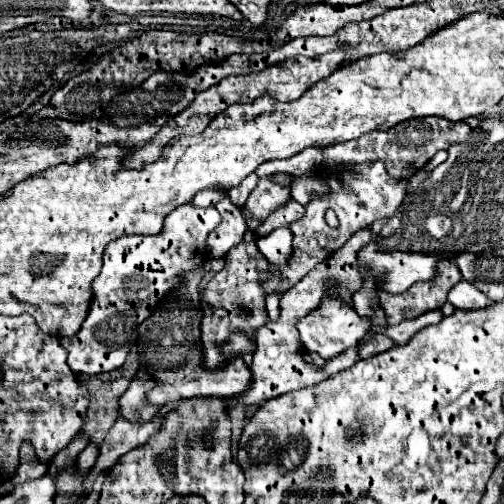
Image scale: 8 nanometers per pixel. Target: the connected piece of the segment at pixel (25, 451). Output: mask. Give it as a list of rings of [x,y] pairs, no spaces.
[[[25,440],[25,444],[21,444],[20,459],[15,477],[13,476],[10,480],[14,485],[17,485],[29,480],[29,478],[39,478],[39,476],[46,473],[49,464],[49,462],[39,462],[35,458],[33,446],[29,444],[29,440]]]

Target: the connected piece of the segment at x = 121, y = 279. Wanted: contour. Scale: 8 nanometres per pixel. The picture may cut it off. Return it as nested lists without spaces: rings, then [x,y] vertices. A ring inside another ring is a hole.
[[[183,204],[165,218],[165,224],[157,235],[123,236],[107,244],[103,252],[103,270],[93,282],[93,300],[89,314],[81,330],[67,338],[61,338],[61,346],[67,350],[67,364],[77,374],[101,374],[123,366],[129,346],[137,340],[137,326],[149,318],[159,296],[177,288],[179,272],[183,268],[195,268],[205,260],[207,234],[221,224],[221,214],[215,208],[195,208]]]

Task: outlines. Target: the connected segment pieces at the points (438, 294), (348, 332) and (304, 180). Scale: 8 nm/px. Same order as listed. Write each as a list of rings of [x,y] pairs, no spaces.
[[[441,260],[437,268],[441,268],[441,272],[437,272],[433,280],[427,280],[425,284],[413,284],[409,292],[391,294],[379,288],[379,304],[385,308],[389,324],[417,318],[423,312],[441,308],[445,304],[447,292],[461,280],[461,272],[453,260]]]
[[[325,296],[323,304],[317,310],[313,310],[309,316],[297,322],[297,328],[301,334],[301,342],[307,350],[317,352],[325,360],[331,360],[333,356],[339,356],[341,352],[345,352],[345,348],[357,346],[359,340],[365,336],[365,332],[371,328],[371,324],[359,318],[351,304],[345,304],[343,300],[333,298],[333,296]]]
[[[315,174],[295,178],[291,184],[293,200],[297,200],[301,206],[309,202],[309,196],[313,196],[313,192],[325,192],[325,184],[321,184],[321,180],[317,180]]]

